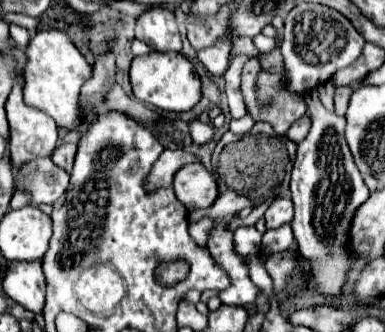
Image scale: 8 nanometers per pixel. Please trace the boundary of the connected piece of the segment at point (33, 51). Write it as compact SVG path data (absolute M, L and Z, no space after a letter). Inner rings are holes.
M41 30L37 32L29 46L27 46L27 56L29 62L25 66L23 78L25 78L25 86L23 86L23 94L25 94L25 104L33 106L45 114L49 114L57 126L65 128L65 130L79 130L83 126L83 120L87 118L89 122L93 118L97 118L97 110L93 110L93 114L83 116L81 110L81 86L83 82L87 82L93 76L93 68L87 64L87 60L81 56L81 52L73 46L73 42L59 30Z

